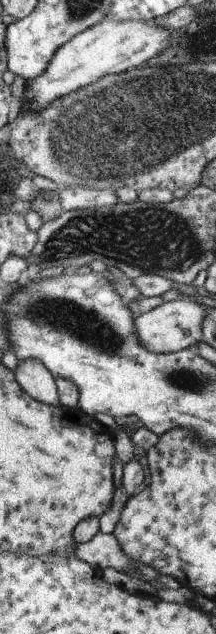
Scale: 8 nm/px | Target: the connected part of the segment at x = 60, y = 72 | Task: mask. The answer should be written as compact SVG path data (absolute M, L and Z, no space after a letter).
M106 18L102 19L99 23L72 36L68 42L64 42L46 64L46 70L34 80L26 81L22 88L22 98L18 100L21 101L20 110L22 108L26 108L28 112L44 110L50 102L76 92L78 88L94 84L102 76L117 75L129 68L139 68L146 60L160 54L170 44L171 32L152 24L149 20L112 22Z

